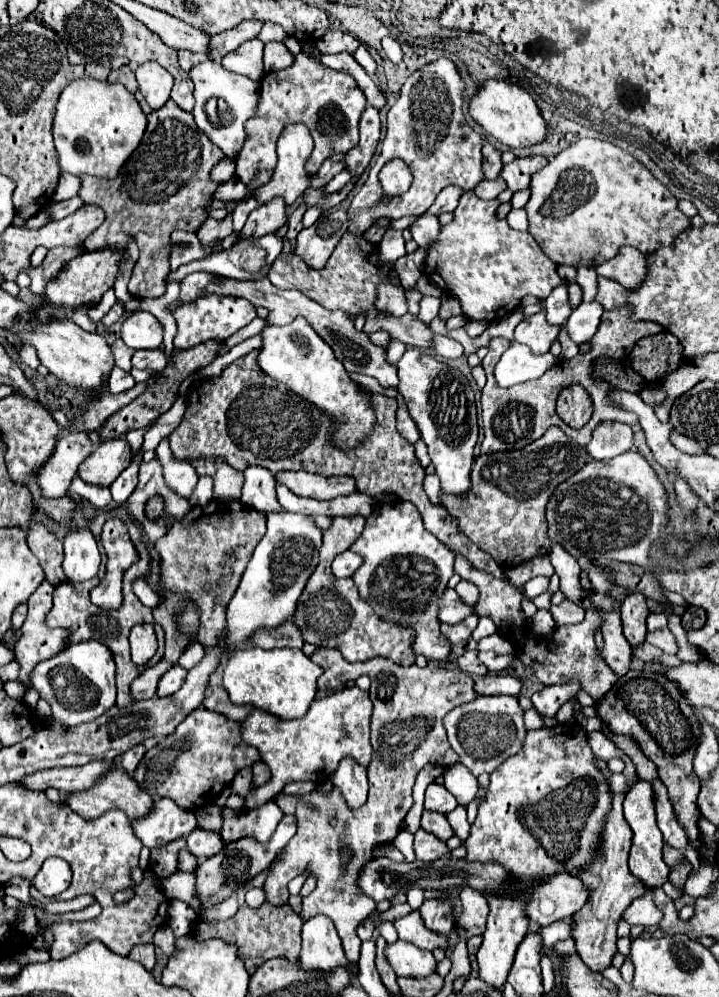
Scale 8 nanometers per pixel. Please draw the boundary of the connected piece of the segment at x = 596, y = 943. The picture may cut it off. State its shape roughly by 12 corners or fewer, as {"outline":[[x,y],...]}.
{"outline":[[624,793],[612,795],[602,845],[568,871],[590,891],[570,917],[580,959],[612,965],[622,911],[648,889],[628,869]]}

